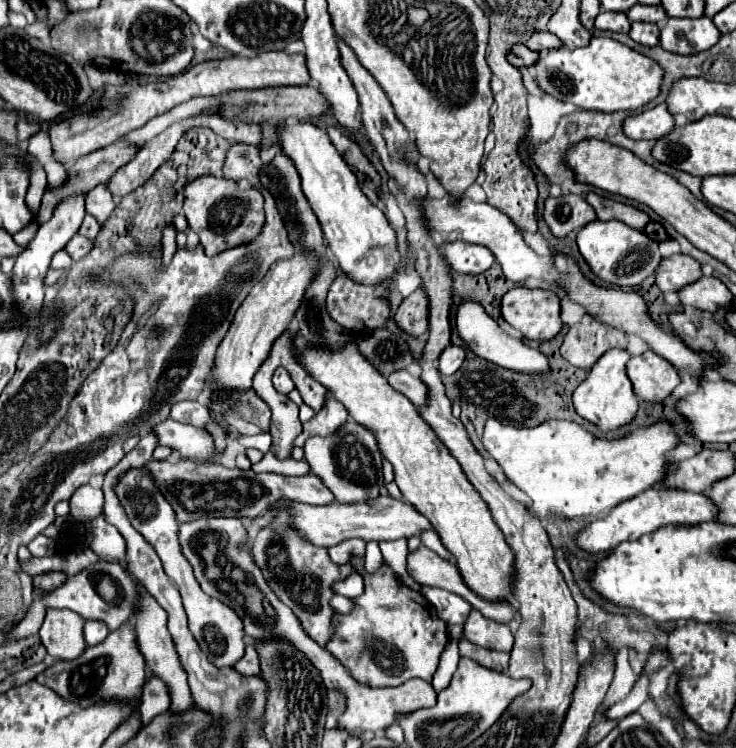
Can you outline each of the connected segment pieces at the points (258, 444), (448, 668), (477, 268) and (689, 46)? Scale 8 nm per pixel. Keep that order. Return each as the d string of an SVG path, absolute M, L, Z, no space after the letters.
M269 432L261 433L254 436L240 435L238 442L245 448L255 448L261 451L263 454L270 450L272 443L272 437Z
M450 640L440 656L440 664L438 664L438 670L434 674L434 680L432 680L432 686L436 692L440 692L444 686L450 684L450 678L452 674L456 672L456 666L458 666L458 660L460 660L460 654L458 654L458 642Z
M450 242L450 244L442 244L442 250L444 250L444 258L448 258L448 264L452 266L454 272L472 274L472 276L486 272L496 260L492 252L482 244Z
M670 18L660 30L660 46L676 54L696 54L712 48L720 38L710 18Z

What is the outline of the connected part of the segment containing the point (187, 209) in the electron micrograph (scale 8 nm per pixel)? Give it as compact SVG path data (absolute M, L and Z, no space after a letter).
M200 176L192 180L184 188L184 214L188 224L200 236L200 244L208 256L222 252L224 248L232 248L236 244L244 244L252 240L256 232L260 232L264 224L264 196L258 188L238 190L238 182L216 176Z

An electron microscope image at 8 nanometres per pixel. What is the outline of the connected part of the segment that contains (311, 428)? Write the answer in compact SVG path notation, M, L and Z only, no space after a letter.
M328 394L328 400L324 404L324 408L304 424L302 434L294 440L296 446L304 446L304 442L308 440L308 436L322 436L328 438L336 432L336 428L340 428L348 418L348 412L344 412L344 406L338 400L332 400L332 396Z

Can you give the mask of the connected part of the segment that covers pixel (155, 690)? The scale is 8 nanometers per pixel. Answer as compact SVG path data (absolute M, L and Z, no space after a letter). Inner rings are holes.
M154 674L150 678L146 678L144 694L142 694L142 702L140 702L142 724L148 724L158 714L164 714L168 710L168 704L170 704L170 696L166 690L166 684L160 678L156 678Z

